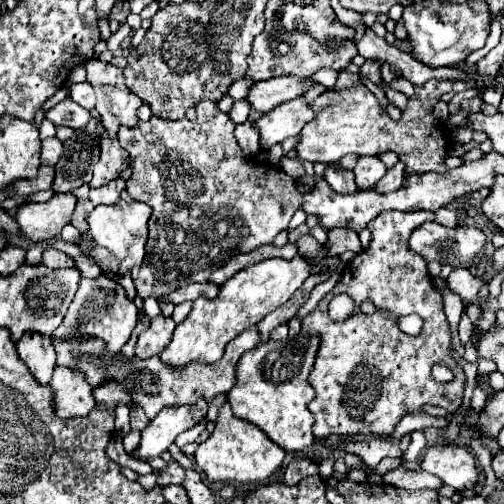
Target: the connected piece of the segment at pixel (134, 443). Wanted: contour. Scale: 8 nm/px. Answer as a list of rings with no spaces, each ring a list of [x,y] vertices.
[[[134,429],[123,437],[122,443],[127,454],[131,455],[138,448],[140,439],[141,432]]]

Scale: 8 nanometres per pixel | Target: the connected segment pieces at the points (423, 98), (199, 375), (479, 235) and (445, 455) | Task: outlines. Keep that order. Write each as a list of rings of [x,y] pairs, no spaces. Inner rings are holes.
[[[424,84],[416,88],[416,94],[410,98],[408,108],[402,112],[402,120],[390,120],[376,108],[376,96],[372,94],[354,94],[352,90],[328,90],[320,94],[310,108],[316,112],[316,118],[304,126],[300,140],[294,146],[300,160],[310,164],[326,162],[332,164],[346,154],[382,154],[396,152],[400,162],[406,166],[406,176],[424,174],[424,172],[444,172],[444,154],[448,138],[442,130],[436,130],[436,118],[432,116],[434,104],[442,98],[442,84]]]
[[[250,326],[240,336],[236,336],[232,342],[228,342],[224,356],[218,362],[214,362],[214,364],[194,362],[188,368],[184,366],[184,370],[172,370],[172,366],[162,364],[160,356],[152,356],[148,360],[142,360],[136,356],[124,358],[120,354],[112,354],[112,352],[108,352],[106,342],[100,338],[84,338],[84,336],[68,338],[68,340],[54,340],[52,338],[52,346],[58,354],[58,366],[66,366],[66,368],[82,372],[86,376],[86,382],[92,388],[98,388],[106,382],[122,384],[130,392],[132,404],[142,408],[146,412],[146,416],[152,420],[162,408],[196,404],[198,398],[204,398],[210,404],[216,394],[228,394],[228,390],[236,382],[234,370],[236,370],[240,356],[246,350],[252,350],[258,344],[258,340],[260,340],[260,334],[258,334],[256,326]]]
[[[424,222],[410,236],[410,250],[418,252],[426,262],[440,262],[470,268],[482,250],[486,236],[476,228],[446,228],[438,222]]]
[[[454,444],[428,446],[420,460],[420,468],[438,476],[444,484],[456,490],[474,488],[478,482],[474,454]]]

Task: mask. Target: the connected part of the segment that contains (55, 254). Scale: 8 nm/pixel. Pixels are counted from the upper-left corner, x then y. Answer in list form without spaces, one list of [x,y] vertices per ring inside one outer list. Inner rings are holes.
[[[56,248],[44,250],[44,260],[42,262],[48,268],[72,268],[72,266],[76,266],[76,262],[68,254],[64,254],[64,252],[56,250]]]

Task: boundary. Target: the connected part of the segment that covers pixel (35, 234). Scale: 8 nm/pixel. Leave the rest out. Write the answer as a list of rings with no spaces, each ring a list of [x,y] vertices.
[[[54,194],[42,204],[24,204],[16,212],[20,224],[20,234],[32,244],[42,244],[60,234],[60,230],[70,222],[76,206],[72,194]]]

